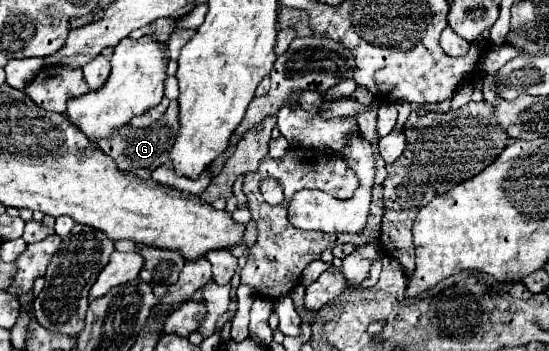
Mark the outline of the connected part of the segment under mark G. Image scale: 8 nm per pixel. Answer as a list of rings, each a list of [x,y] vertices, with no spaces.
[[[171,101],[165,115],[159,121],[155,121],[153,127],[145,127],[145,129],[133,129],[131,125],[121,127],[117,135],[109,135],[109,139],[95,139],[95,143],[105,155],[109,155],[117,163],[121,171],[129,171],[133,175],[139,175],[141,179],[149,179],[157,167],[169,161],[169,151],[177,133],[177,117],[179,117],[179,105],[177,101]]]

